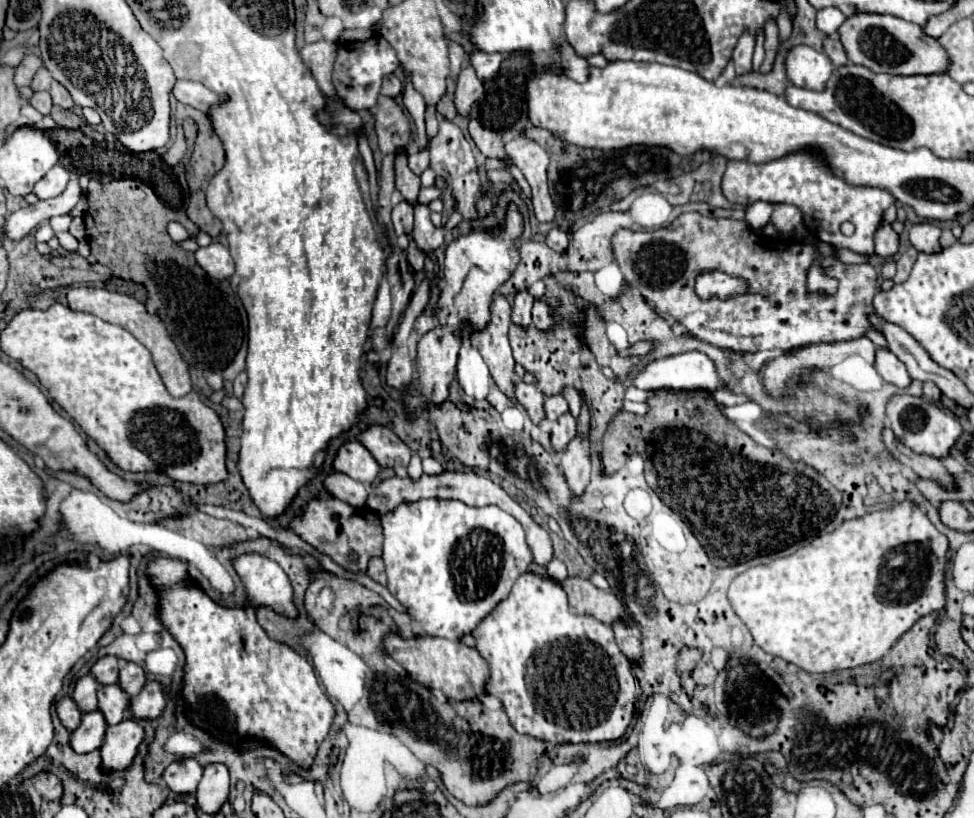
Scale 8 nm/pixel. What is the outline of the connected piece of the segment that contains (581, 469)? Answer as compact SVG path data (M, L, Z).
M582 403L582 415L578 419L578 433L576 439L562 451L560 455L560 467L566 477L566 483L570 487L570 493L574 499L578 499L586 485L590 483L590 451L588 451L588 407Z

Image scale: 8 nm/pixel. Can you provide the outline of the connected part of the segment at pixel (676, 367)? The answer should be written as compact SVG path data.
M686 351L678 355L668 355L650 361L642 371L632 377L632 385L636 389L660 389L660 387L676 387L676 389L726 389L726 381L718 375L714 361L700 351Z

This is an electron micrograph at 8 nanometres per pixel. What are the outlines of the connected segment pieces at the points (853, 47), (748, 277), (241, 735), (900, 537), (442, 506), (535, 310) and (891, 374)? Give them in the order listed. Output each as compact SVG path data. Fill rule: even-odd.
M852 15L840 27L840 41L852 63L864 65L874 73L888 75L940 75L950 67L950 57L938 39L926 35L920 25L896 19L892 15Z
M682 213L668 227L656 231L630 231L618 229L612 237L614 261L624 273L624 281L638 289L644 299L654 303L656 309L670 315L676 323L680 323L690 335L728 349L728 351L792 351L798 347L806 347L812 343L836 343L836 341L852 341L866 337L868 331L874 331L870 317L874 315L872 299L878 291L876 271L872 265L846 265L838 259L820 255L812 245L800 241L784 241L778 237L766 237L762 231L750 229L744 221L734 219L714 219L704 217L700 213ZM814 263L820 263L828 277L838 281L838 289L834 295L826 293L810 293L806 289L806 273ZM724 271L732 277L744 279L748 283L748 291L744 295L736 295L730 299L710 297L700 299L694 291L694 283L700 273Z
M244 553L236 557L232 565L244 583L246 597L248 597L248 607L242 609L222 607L220 603L210 599L206 591L190 579L188 565L184 561L176 561L170 557L156 557L146 565L146 575L150 579L150 585L158 595L158 605L156 605L158 619L168 629L168 633L178 641L178 645L186 655L182 689L180 689L180 695L186 705L184 715L194 727L206 731L210 737L218 741L236 747L238 751L244 741L256 739L260 743L278 749L296 767L310 769L316 751L320 743L326 739L330 725L334 721L336 715L334 705L324 695L308 659L302 653L294 651L290 645L270 639L264 627L256 621L256 609L262 605L270 607L274 613L282 617L296 619L298 609L294 605L294 589L288 581L288 575L282 571L282 567L264 555Z
M902 501L898 505L892 505L888 509L880 509L880 511L872 511L864 517L858 519L850 519L844 521L836 531L816 537L812 539L812 543L804 545L800 551L796 551L794 555L782 557L782 559L774 559L768 565L758 565L752 567L748 571L744 571L742 575L738 575L728 589L728 599L732 609L736 611L736 615L746 623L746 627L750 629L756 645L760 645L766 653L778 655L798 667L802 667L808 673L830 673L830 671L842 671L842 669L852 669L852 667L860 667L866 663L874 663L878 659L882 659L892 645L908 631L912 629L912 625L922 619L924 615L932 613L932 611L940 611L946 605L946 593L944 593L944 565L946 565L946 553L948 553L948 539L944 533L940 533L932 521L928 519L928 515L912 501Z
M420 499L414 503L400 503L394 511L382 515L382 527L384 527L384 565L386 565L386 575L388 575L388 591L406 607L408 615L412 619L416 619L418 623L422 623L422 629L426 635L430 637L446 637L450 641L462 639L464 635L472 633L476 629L476 625L500 603L508 597L514 581L518 579L518 575L528 571L528 565L532 563L532 553L526 545L524 539L524 529L520 527L520 523L516 523L516 519L512 519L512 515L508 515L506 511L502 511L496 505L488 505L488 507L470 507L462 501L454 501L454 499Z
M534 301L534 307L532 307L532 323L538 329L548 329L552 325L550 309L548 309L548 305L544 301Z
M880 349L876 355L876 371L882 375L884 381L894 383L896 387L908 387L910 385L910 375L904 367L904 363L900 363L900 359L896 359L896 355L892 351L884 351Z

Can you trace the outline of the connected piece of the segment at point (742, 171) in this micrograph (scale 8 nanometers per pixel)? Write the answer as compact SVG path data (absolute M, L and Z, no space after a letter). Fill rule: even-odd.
M798 151L764 165L748 161L728 161L722 179L722 191L730 203L740 205L752 205L756 201L796 205L802 211L806 229L816 239L832 247L850 249L868 257L874 255L874 233L882 223L884 211L896 203L892 195L888 195L888 191L884 189L848 185L846 181L832 175L828 165L824 165L814 153L808 151ZM846 221L856 227L856 231L850 237L846 237L840 231L840 225Z

